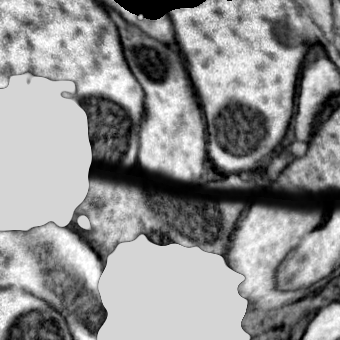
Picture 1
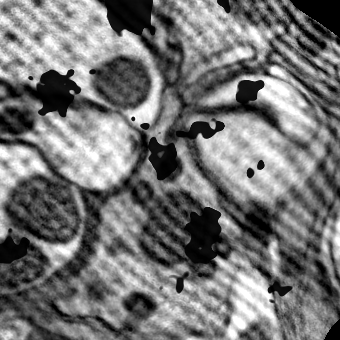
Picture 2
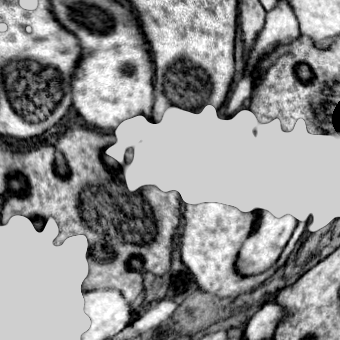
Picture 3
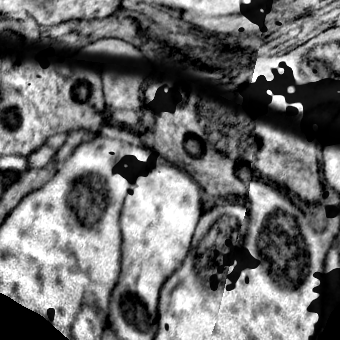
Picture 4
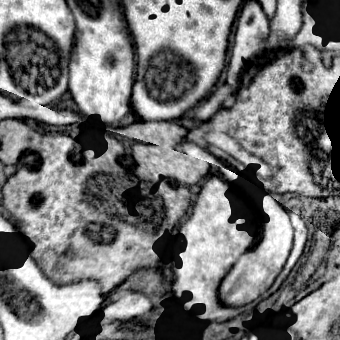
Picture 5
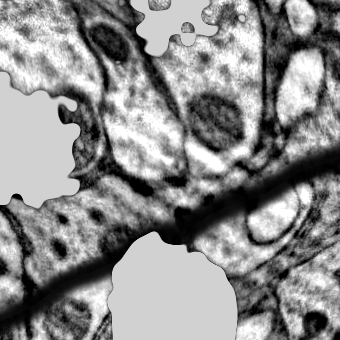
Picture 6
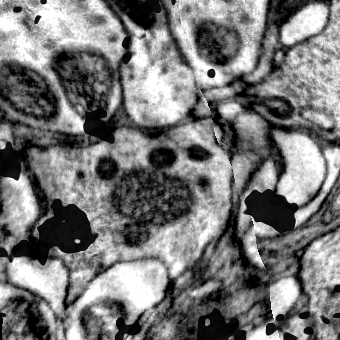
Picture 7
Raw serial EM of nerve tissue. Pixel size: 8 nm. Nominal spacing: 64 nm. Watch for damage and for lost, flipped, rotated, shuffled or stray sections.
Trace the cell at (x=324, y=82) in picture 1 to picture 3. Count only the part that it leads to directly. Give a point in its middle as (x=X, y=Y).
(x=253, y=15)

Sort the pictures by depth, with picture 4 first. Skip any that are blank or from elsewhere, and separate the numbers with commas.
4, 7, 6, 2, 3, 5, 1

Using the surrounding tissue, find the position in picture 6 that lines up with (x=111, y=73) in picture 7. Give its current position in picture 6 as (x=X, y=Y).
(x=94, y=119)

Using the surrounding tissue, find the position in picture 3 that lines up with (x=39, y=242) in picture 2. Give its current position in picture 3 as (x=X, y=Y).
(x=3, y=104)

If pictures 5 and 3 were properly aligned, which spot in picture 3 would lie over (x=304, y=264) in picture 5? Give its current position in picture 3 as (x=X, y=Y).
(x=309, y=238)

